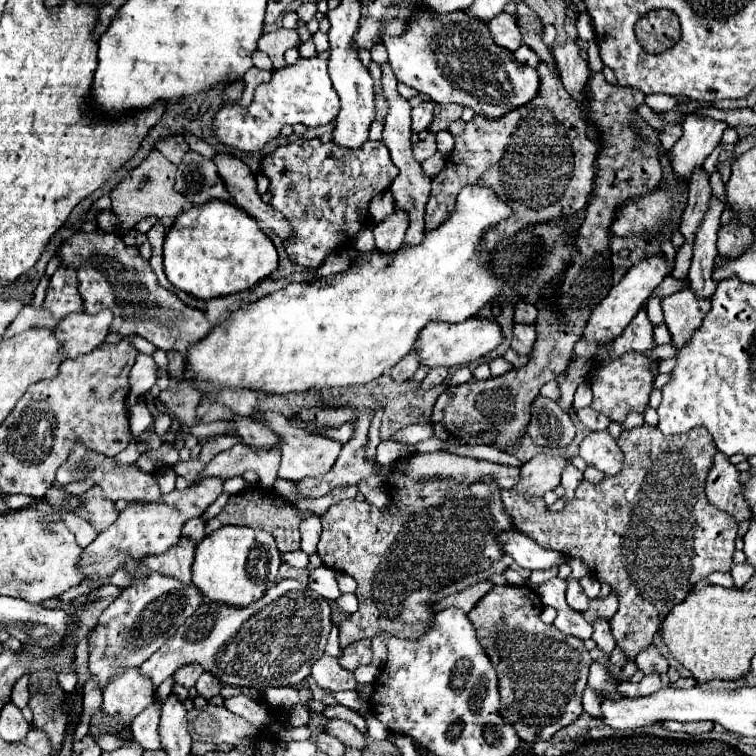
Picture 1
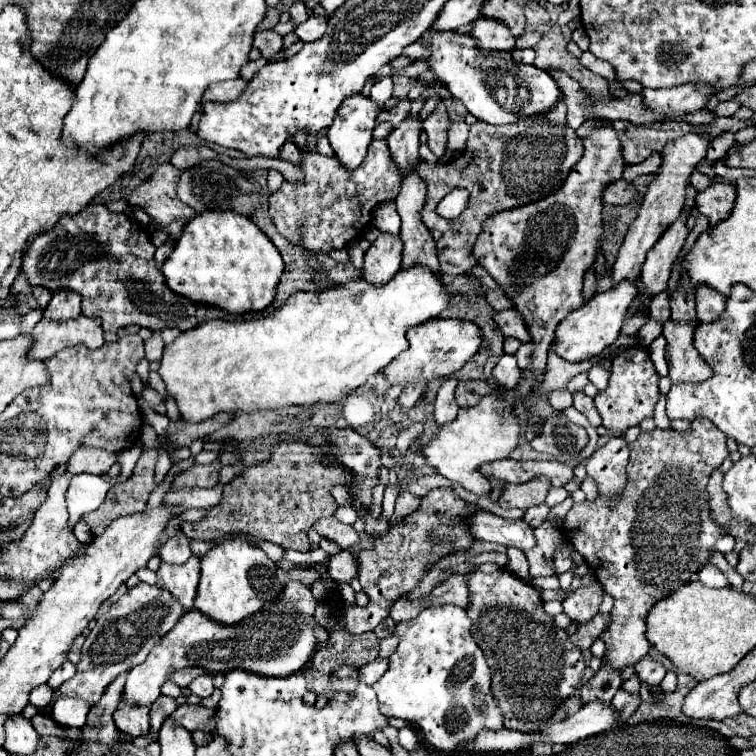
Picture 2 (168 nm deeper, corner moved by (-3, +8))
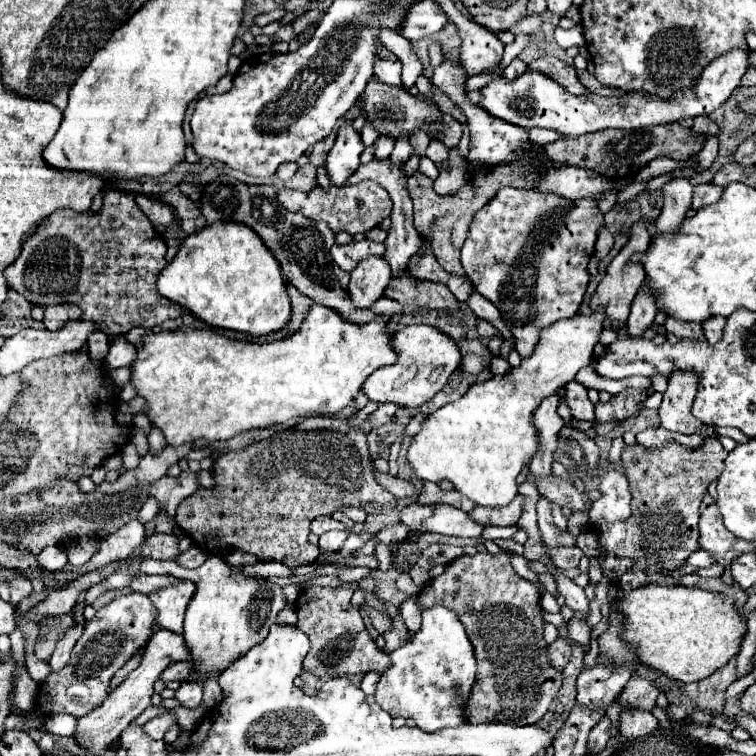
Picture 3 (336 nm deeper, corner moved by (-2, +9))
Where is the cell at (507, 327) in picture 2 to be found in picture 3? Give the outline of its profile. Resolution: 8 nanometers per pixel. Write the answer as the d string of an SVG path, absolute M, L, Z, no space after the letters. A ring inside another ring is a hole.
M474 292L474 294L468 298L468 304L470 304L470 308L474 310L474 314L478 314L478 318L488 320L492 326L496 326L496 328L498 328L498 332L504 336L504 340L514 342L514 336L512 336L512 334L510 334L510 330L504 326L504 322L502 322L502 316L500 316L498 308L496 308L490 300L486 300L486 298L482 298L482 294Z

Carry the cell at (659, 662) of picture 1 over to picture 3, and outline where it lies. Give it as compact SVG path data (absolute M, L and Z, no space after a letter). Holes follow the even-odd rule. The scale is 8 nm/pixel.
M632 676L620 694L620 702L622 702L622 708L632 706L632 708L652 710L656 706L658 694L660 694L660 690L654 682L650 682L648 678L642 678L642 676Z

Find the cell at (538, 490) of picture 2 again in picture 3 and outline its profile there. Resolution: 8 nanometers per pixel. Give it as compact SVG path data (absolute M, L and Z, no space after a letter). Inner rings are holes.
M516 494L516 498L508 506L496 506L496 508L476 506L470 514L478 524L484 524L484 526L512 526L518 522L524 510L524 504L526 504L526 496Z

